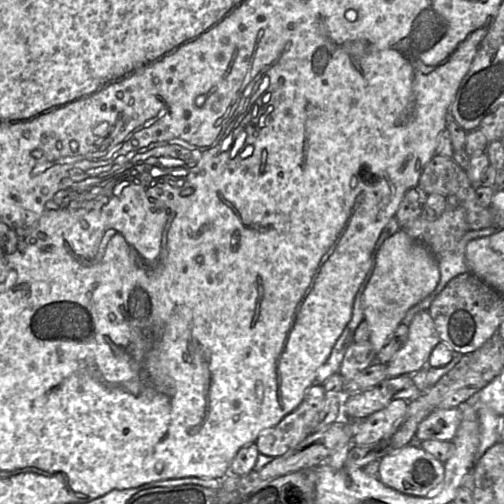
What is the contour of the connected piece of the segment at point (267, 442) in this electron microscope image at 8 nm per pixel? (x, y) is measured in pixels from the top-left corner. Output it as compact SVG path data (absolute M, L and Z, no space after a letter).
M315 382L294 411L257 438L256 445L259 452L275 458L302 442L314 431L325 399L326 391L323 385Z

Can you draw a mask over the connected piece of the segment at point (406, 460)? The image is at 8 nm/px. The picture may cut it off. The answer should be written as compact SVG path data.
M406 445L380 459L379 480L403 494L427 497L444 480L444 463L421 447Z

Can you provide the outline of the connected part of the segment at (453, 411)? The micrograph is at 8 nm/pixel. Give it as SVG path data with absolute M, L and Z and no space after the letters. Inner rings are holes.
M459 408L436 409L419 424L415 437L420 441L452 441L462 418Z

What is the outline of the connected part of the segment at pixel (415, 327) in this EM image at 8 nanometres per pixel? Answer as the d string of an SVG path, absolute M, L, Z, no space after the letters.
M429 310L417 313L409 324L406 343L387 363L388 377L414 374L427 367L430 354L440 341Z

